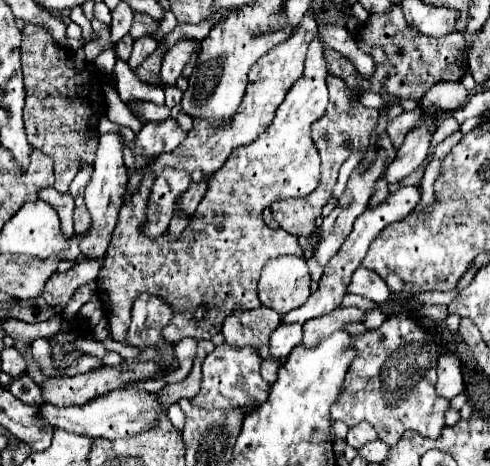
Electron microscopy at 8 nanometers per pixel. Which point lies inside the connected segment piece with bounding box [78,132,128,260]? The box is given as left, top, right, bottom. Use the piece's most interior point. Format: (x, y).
(104, 193)

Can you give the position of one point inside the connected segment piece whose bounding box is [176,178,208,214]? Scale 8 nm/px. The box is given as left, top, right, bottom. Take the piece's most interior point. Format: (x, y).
(191, 198)

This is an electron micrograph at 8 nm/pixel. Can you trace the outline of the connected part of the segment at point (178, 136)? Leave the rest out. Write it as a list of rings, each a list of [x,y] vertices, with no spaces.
[[[166,118],[162,122],[146,122],[136,136],[136,154],[164,154],[172,152],[186,138],[186,132],[178,126],[174,118]]]

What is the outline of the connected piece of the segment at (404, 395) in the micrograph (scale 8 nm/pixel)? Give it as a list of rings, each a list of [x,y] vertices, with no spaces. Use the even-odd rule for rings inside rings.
[[[392,310],[380,328],[366,330],[364,334],[352,336],[356,348],[356,358],[348,366],[344,388],[338,400],[332,404],[330,414],[333,420],[342,420],[348,426],[358,422],[370,422],[378,438],[388,446],[394,446],[406,430],[416,430],[422,436],[438,438],[446,426],[444,414],[450,408],[450,400],[444,400],[436,394],[436,362],[438,362],[438,344],[432,336],[416,322],[414,316]],[[384,372],[400,372],[392,382],[394,394],[388,394],[388,388],[382,382]],[[422,372],[422,378],[414,382],[414,374]]]

